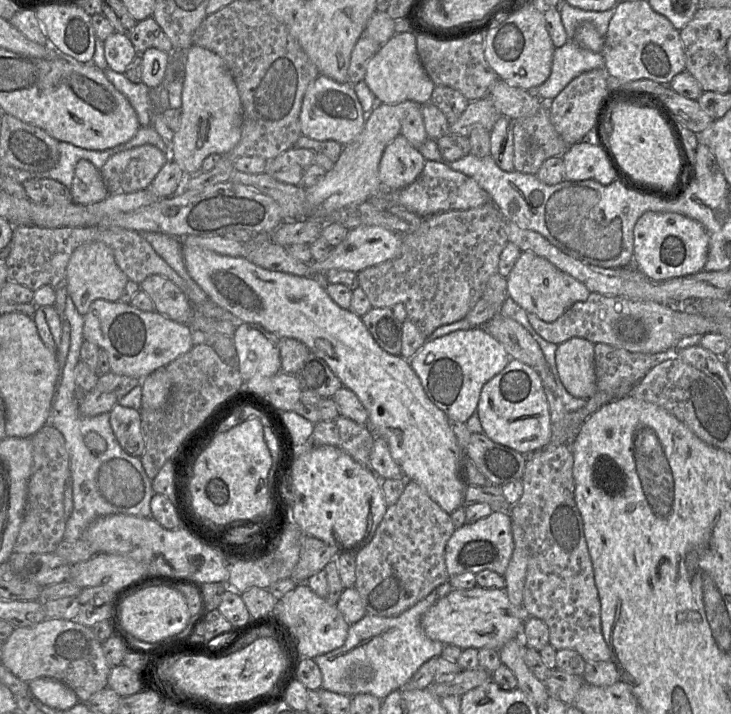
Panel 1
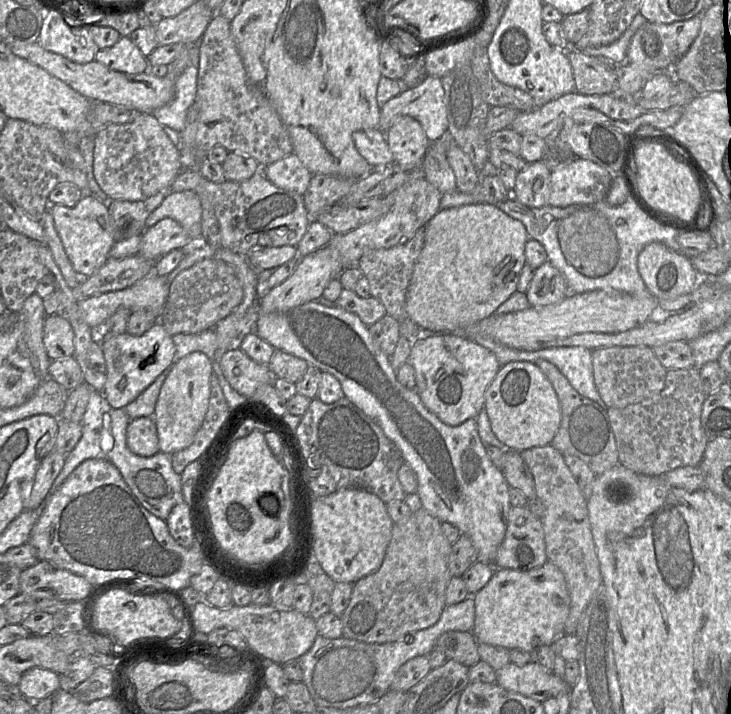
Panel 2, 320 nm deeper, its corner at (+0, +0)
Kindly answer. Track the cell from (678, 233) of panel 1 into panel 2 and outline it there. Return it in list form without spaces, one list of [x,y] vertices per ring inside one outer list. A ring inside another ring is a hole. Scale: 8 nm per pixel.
[[[651,242],[641,250],[637,267],[650,293],[662,299],[690,293],[701,279],[689,257],[661,242]]]

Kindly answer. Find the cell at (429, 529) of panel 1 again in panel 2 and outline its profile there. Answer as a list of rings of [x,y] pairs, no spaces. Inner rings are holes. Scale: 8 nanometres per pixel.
[[[423,507],[413,512],[404,522],[393,522],[391,540],[381,567],[353,584],[350,603],[341,615],[344,637],[365,643],[383,644],[429,628],[439,620],[446,607],[446,588],[452,578],[448,568],[452,543],[444,536],[441,523]]]

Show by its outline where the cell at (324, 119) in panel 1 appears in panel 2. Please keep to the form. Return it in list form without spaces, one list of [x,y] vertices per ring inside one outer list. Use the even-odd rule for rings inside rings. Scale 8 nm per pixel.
[[[380,129],[356,131],[352,135],[355,147],[372,168],[384,168],[394,164],[385,133]]]

